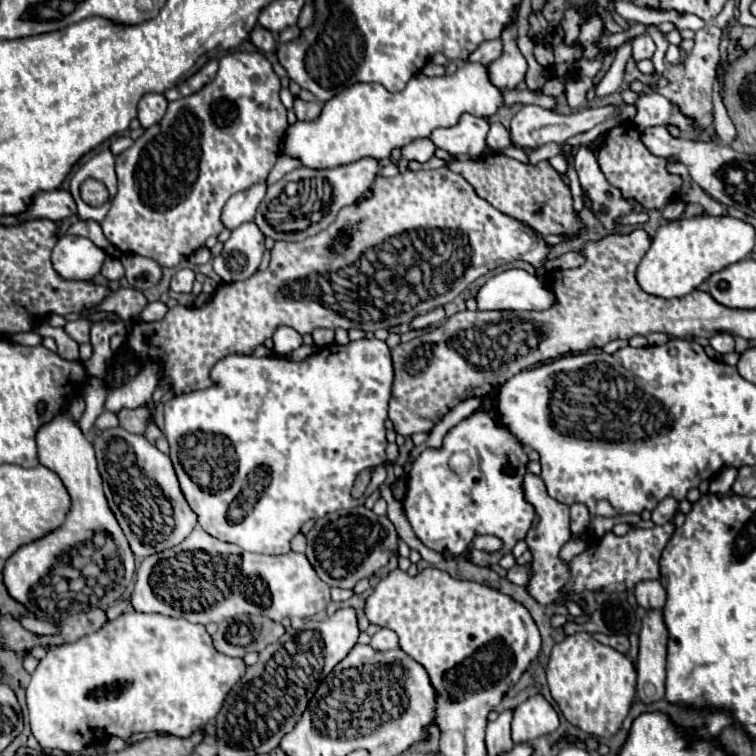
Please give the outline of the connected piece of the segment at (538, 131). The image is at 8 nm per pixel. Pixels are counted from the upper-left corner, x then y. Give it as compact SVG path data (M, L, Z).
M524 105L514 117L512 117L512 127L510 127L510 137L512 137L512 143L518 145L518 147L526 147L526 149L536 149L544 143L550 143L550 141L556 141L556 143L564 143L568 137L576 135L576 133L582 133L582 131L588 131L592 129L594 125L610 119L610 117L616 117L618 115L618 109L614 105L604 105L604 107L582 107L580 111L572 113L572 115L560 115L560 113L554 113L554 111L548 111L544 107L538 107L538 105Z

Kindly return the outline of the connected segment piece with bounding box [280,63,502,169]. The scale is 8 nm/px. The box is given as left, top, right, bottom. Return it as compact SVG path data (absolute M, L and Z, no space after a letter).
M464 63L454 75L416 75L400 93L390 93L380 83L356 83L326 101L316 121L296 121L290 125L280 151L312 169L348 165L366 155L386 159L394 147L406 147L412 139L430 137L436 127L456 125L462 113L490 117L500 107L502 95L490 83L486 67L480 63Z

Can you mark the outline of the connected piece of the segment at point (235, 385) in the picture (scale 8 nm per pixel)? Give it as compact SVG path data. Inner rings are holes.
M372 337L372 339L358 339L350 341L346 345L326 345L326 349L320 349L318 353L306 357L304 361L292 361L286 357L254 357L254 355L228 355L220 359L210 379L214 381L212 387L202 391L192 391L186 395L172 397L164 403L164 435L170 443L170 459L174 463L182 493L190 507L198 515L200 527L210 533L212 537L220 541L228 541L234 545L240 545L246 551L252 553L266 553L266 555L282 555L290 551L290 539L300 531L300 527L308 519L320 519L326 513L332 513L336 509L344 507L358 507L364 505L366 497L372 495L386 479L386 429L384 421L388 419L388 401L392 391L392 359L390 349L384 341ZM364 469L372 469L372 479L360 499L352 497L352 485L356 481L356 475Z

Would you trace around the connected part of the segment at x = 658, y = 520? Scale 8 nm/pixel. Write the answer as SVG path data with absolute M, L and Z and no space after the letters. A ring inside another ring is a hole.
M666 497L666 499L660 501L660 505L656 505L656 509L652 511L652 521L654 521L656 525L664 525L664 523L668 523L668 521L674 519L676 511L678 511L678 501L676 501L674 497Z

